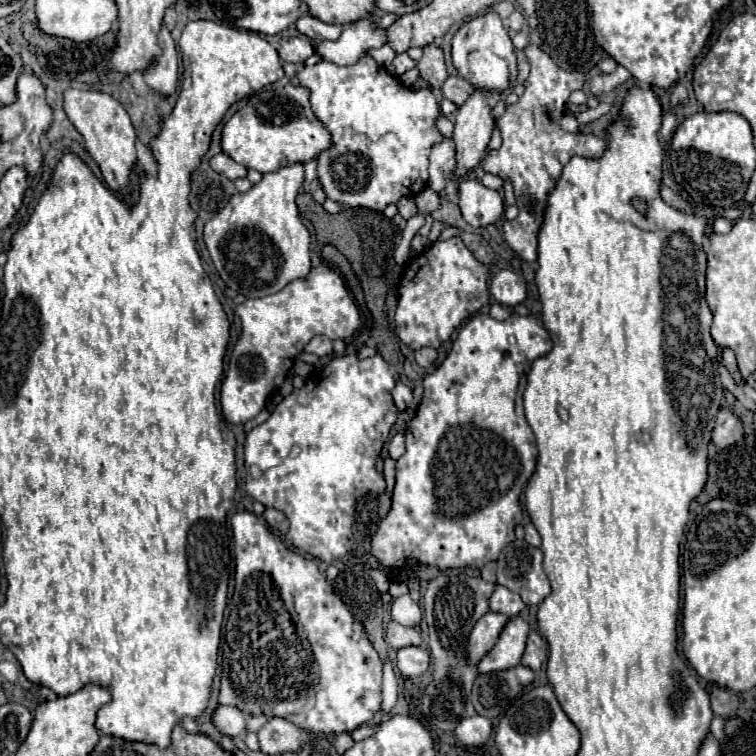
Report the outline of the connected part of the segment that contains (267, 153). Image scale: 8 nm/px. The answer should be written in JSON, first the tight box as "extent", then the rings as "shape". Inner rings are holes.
{"extent":[222,84,332,174],"shape":[[[286,84],[284,88],[252,94],[246,106],[240,108],[222,130],[224,154],[262,174],[276,172],[292,164],[308,164],[310,160],[318,160],[318,156],[330,148],[332,136],[312,112],[310,90],[300,84]]]}

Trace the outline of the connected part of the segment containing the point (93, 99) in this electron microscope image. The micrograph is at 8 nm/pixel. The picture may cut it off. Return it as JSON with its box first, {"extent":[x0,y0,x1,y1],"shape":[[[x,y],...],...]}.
{"extent":[64,88,136,192],"shape":[[[68,88],[64,92],[64,110],[70,118],[70,122],[76,126],[76,130],[82,134],[84,144],[92,158],[98,162],[104,180],[112,190],[126,192],[128,188],[128,176],[132,172],[132,166],[136,162],[136,132],[132,128],[132,122],[122,108],[122,104],[112,98],[110,94],[96,92],[96,90],[74,90]]]}

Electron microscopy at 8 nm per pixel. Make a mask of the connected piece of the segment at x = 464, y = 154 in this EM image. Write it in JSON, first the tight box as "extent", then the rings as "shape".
{"extent":[454,90,494,176],"shape":[[[476,90],[456,114],[454,124],[454,144],[456,144],[456,176],[464,176],[472,170],[486,154],[490,136],[494,130],[492,106],[486,100],[484,90]]]}

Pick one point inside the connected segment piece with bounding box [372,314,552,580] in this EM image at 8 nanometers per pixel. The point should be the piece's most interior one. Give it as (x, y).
(455, 503)

